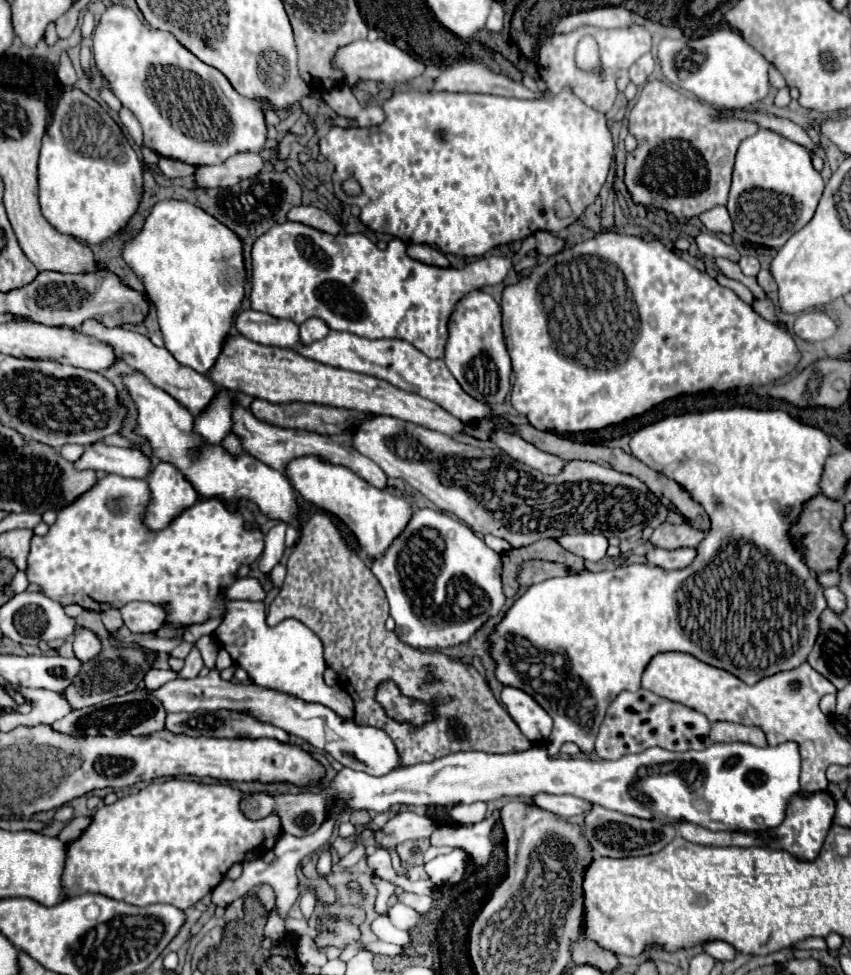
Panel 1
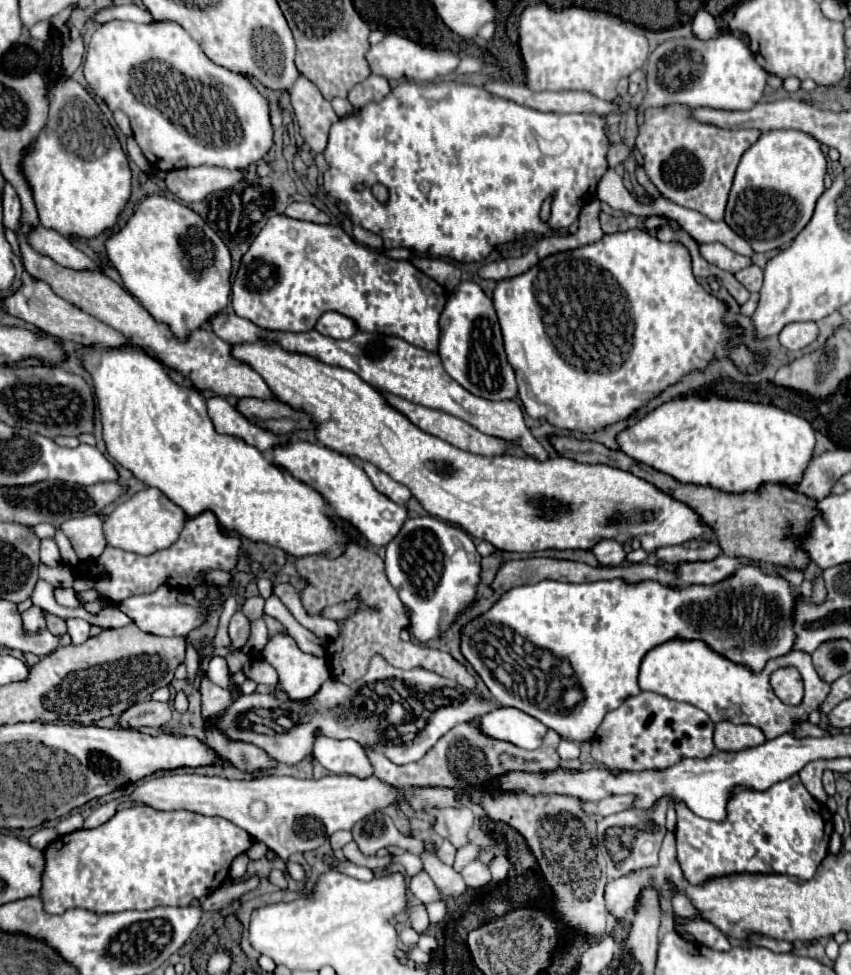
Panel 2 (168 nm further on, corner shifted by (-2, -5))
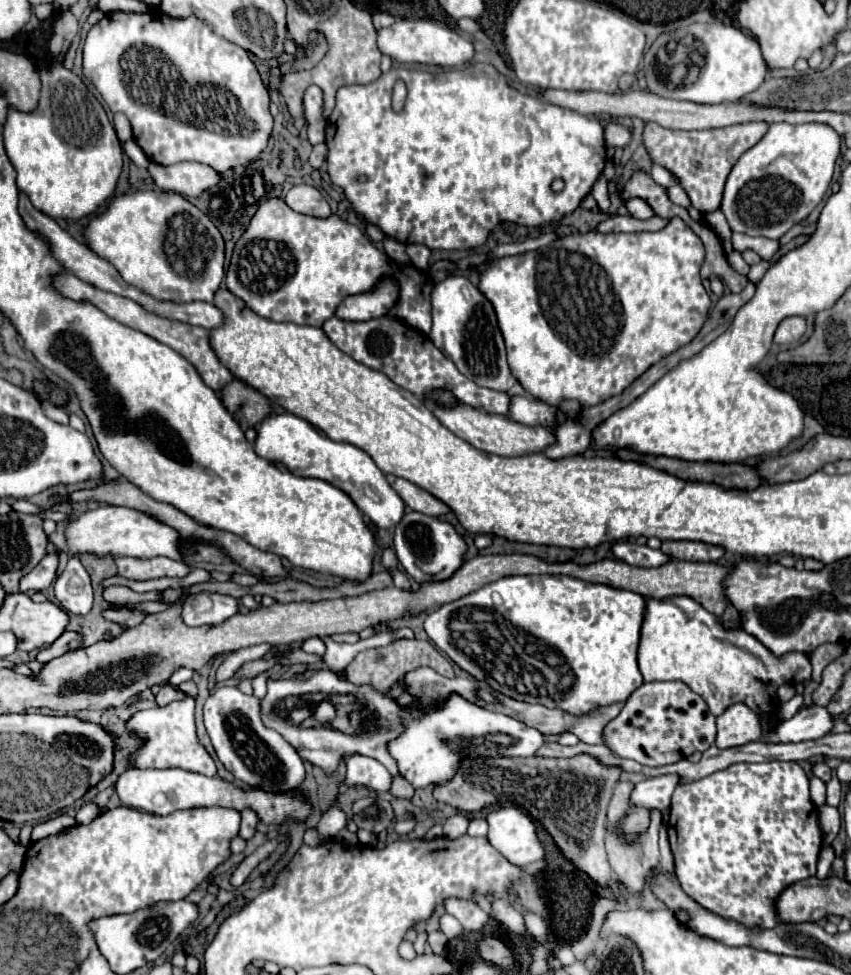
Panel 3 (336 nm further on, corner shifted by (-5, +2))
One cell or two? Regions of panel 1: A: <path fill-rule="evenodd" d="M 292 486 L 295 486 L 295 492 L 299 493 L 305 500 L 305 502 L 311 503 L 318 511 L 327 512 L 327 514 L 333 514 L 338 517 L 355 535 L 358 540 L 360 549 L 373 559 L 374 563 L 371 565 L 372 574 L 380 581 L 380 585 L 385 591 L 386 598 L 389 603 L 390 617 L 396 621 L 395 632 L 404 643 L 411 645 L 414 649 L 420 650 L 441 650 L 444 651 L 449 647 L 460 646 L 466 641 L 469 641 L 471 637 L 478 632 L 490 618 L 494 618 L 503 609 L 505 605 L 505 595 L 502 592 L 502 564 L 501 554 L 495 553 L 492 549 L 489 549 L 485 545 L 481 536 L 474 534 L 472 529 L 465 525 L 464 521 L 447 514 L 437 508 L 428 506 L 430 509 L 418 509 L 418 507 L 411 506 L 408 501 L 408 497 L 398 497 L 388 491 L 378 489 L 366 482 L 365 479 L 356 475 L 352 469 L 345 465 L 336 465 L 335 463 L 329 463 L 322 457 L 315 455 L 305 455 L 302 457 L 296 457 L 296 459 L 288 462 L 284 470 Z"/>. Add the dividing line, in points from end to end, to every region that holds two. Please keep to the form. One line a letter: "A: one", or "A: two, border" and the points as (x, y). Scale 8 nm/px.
A: two, border (414, 507), (401, 531), (382, 554), (377, 555), (373, 559)

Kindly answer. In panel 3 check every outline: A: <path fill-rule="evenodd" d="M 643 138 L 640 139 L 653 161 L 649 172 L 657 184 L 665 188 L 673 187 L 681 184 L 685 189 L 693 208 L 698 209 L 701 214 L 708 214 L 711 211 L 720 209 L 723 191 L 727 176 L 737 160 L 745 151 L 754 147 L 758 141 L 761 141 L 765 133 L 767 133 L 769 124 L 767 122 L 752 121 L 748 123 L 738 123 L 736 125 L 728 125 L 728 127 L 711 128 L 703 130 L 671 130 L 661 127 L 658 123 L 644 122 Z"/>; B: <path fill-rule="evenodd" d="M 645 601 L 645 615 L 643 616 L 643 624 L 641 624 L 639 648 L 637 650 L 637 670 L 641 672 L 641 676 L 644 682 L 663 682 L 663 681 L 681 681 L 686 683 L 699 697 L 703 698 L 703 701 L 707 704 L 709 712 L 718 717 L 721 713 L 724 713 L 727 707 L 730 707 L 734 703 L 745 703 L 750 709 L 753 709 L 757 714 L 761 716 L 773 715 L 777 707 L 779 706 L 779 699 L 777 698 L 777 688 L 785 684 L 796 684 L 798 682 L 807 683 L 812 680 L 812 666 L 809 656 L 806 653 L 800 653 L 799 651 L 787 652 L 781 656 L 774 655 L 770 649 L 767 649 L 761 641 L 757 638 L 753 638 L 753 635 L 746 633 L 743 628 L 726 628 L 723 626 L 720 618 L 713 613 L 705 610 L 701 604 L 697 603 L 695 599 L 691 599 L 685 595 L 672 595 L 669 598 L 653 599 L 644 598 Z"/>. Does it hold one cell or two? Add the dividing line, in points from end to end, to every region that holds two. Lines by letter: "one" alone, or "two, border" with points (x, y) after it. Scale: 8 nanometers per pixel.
A: two, border (653, 164), (657, 163), (666, 167), (680, 183)
B: one

